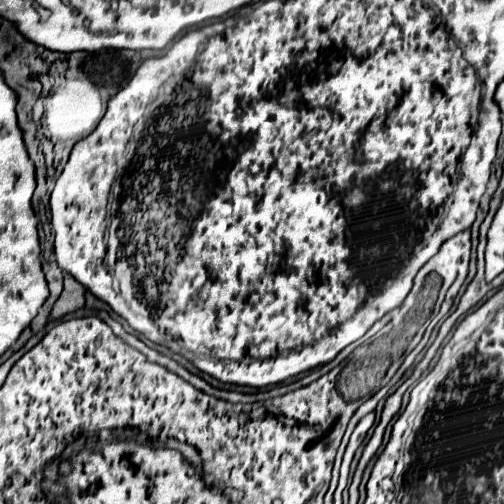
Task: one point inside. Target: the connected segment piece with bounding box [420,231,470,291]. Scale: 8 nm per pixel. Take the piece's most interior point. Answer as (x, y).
(445, 264)

